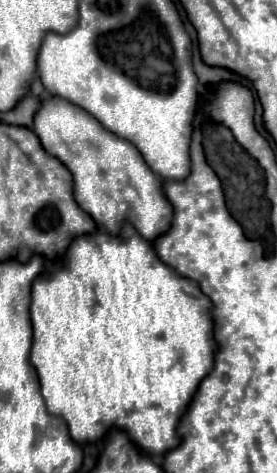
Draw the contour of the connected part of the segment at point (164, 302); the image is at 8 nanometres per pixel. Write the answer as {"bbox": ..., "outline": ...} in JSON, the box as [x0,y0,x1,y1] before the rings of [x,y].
{"bbox":[31,224,215,456],"outline":[[[125,224],[119,236],[111,236],[103,230],[97,230],[95,234],[79,236],[71,242],[65,262],[59,262],[53,274],[43,274],[33,282],[33,298],[31,298],[31,324],[33,324],[33,348],[31,348],[31,364],[37,370],[39,384],[41,384],[41,396],[45,400],[47,412],[53,416],[63,416],[63,420],[69,426],[71,438],[79,444],[99,442],[103,436],[109,434],[109,430],[119,428],[129,434],[133,444],[141,448],[149,456],[163,456],[169,450],[177,448],[181,444],[181,438],[177,434],[177,426],[181,416],[187,412],[193,394],[201,380],[211,372],[213,360],[215,360],[215,338],[213,338],[213,316],[211,316],[211,300],[199,292],[199,286],[193,280],[177,276],[177,272],[163,264],[159,256],[153,250],[153,244],[143,240],[131,224]]]}

